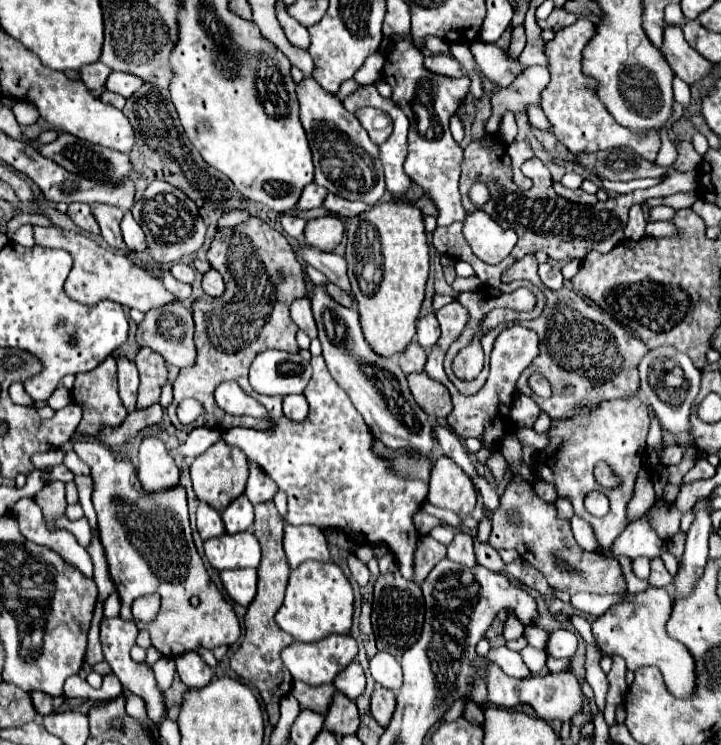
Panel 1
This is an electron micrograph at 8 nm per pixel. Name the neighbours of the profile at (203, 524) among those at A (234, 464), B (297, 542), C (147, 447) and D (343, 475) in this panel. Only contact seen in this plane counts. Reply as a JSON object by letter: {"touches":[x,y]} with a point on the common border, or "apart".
{"A":{"touches":[211,506]},"B":"apart","C":"apart","D":"apart"}

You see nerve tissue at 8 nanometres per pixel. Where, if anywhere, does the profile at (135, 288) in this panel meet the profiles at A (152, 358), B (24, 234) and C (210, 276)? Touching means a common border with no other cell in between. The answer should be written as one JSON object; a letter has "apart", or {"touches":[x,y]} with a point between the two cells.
{"A":"apart","B":{"touches":[32,235]},"C":"apart"}

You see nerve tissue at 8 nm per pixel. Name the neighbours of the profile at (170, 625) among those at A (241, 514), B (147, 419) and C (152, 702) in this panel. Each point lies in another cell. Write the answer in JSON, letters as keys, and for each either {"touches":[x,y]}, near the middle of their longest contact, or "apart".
{"A":"apart","B":{"touches":[105,443]},"C":{"touches":[125,620]}}

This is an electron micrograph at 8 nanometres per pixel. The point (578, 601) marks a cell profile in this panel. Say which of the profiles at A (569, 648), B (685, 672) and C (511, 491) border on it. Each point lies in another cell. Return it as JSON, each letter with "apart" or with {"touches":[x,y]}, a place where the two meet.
{"A":"apart","B":{"touches":[611,606]},"C":{"touches":[598,594]}}

